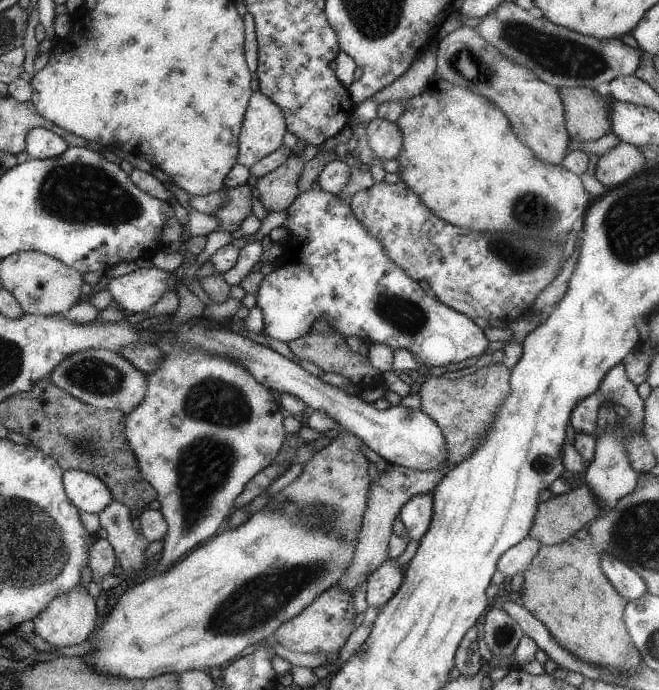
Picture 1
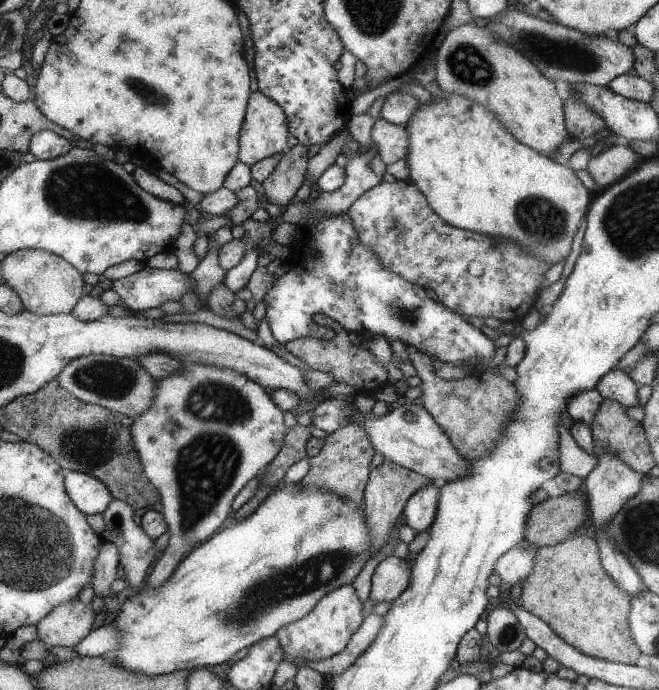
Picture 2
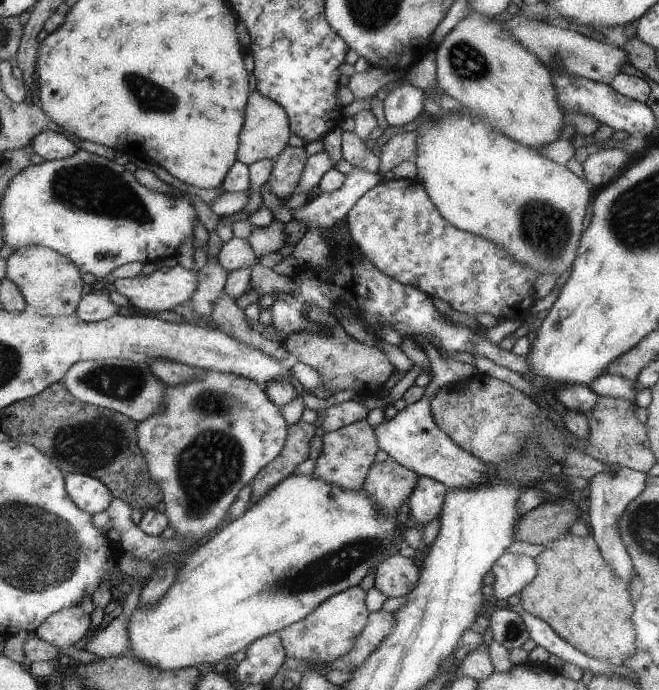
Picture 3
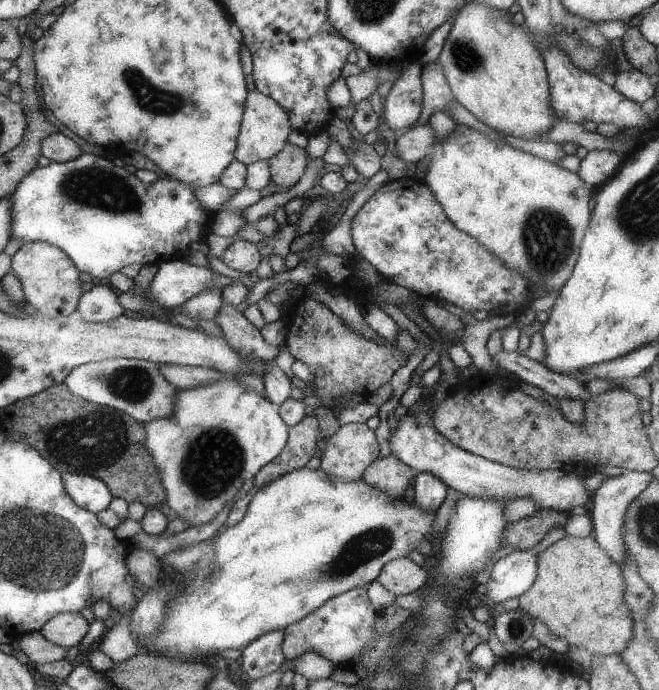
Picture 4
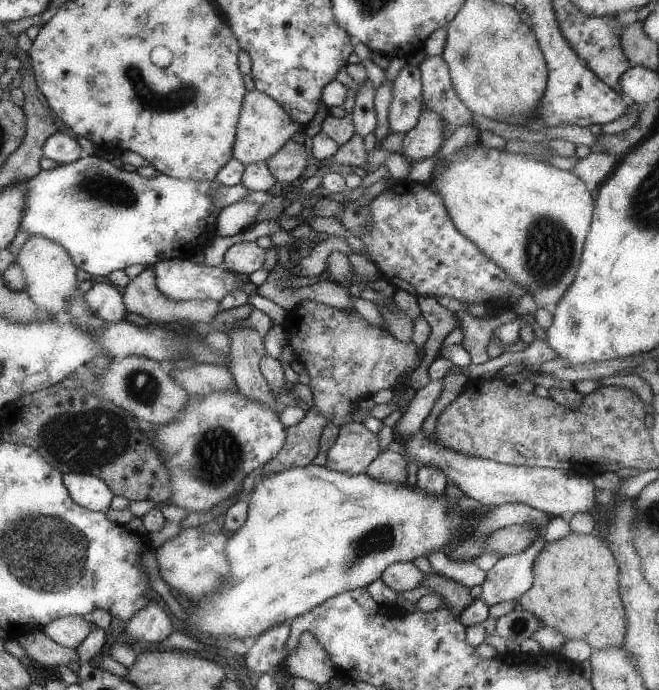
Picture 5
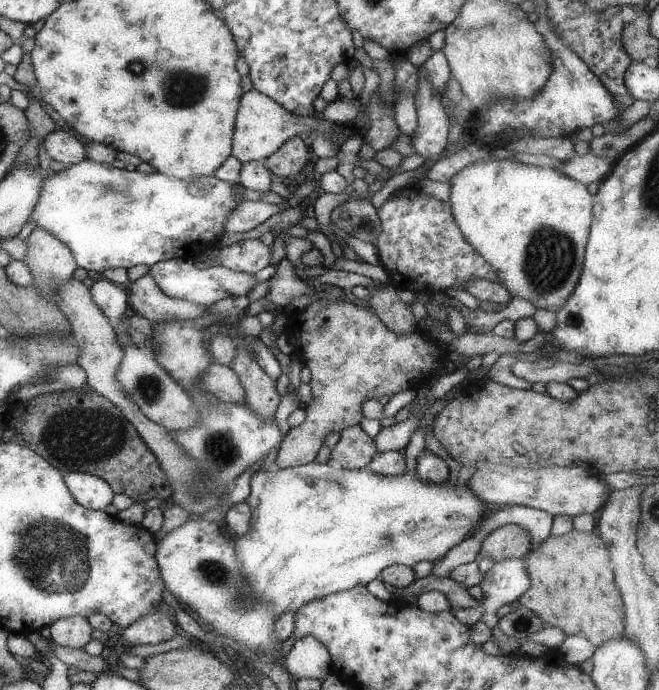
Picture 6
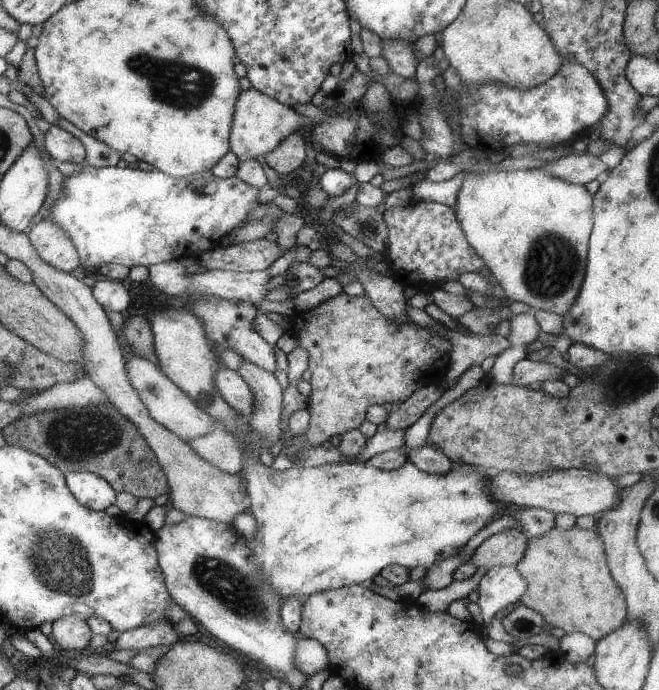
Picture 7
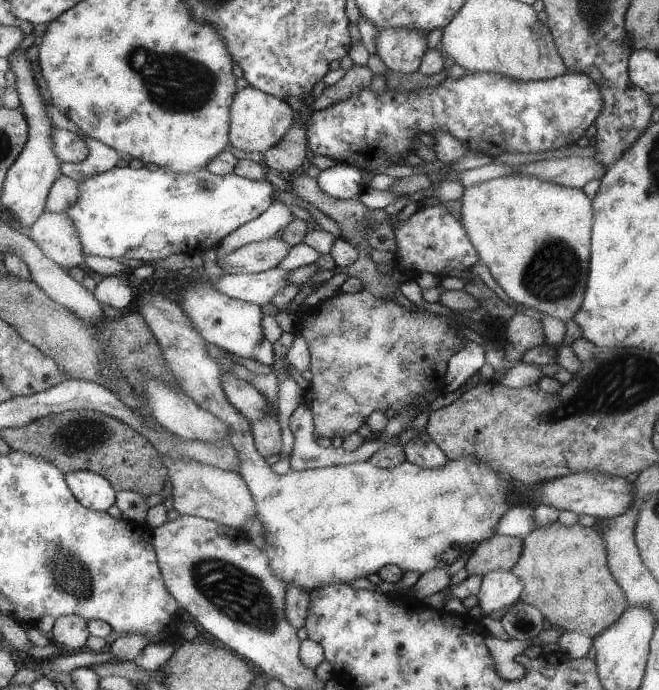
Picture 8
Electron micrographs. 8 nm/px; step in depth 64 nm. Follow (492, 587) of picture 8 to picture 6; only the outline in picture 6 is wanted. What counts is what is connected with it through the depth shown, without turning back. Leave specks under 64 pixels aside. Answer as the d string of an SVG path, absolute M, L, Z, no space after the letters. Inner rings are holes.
M513 504L513 506L507 506L507 508L503 508L503 510L491 512L489 516L485 516L485 518L479 522L479 526L473 530L471 536L467 536L463 542L459 542L457 546L453 546L451 550L445 552L445 556L441 558L441 562L439 562L437 566L433 566L431 574L433 574L435 578L449 578L449 572L451 572L453 568L477 560L479 550L481 550L481 544L485 542L485 538L487 538L493 530L497 530L497 528L501 528L501 526L511 526L511 524L515 524L515 526L525 528L525 530L531 534L531 550L529 550L523 558L517 558L517 560L511 558L511 560L495 562L495 564L483 574L483 580L479 582L479 588L483 590L483 592L481 592L479 606L483 606L483 610L485 610L483 616L481 616L481 622L483 622L489 630L493 630L493 628L497 626L497 622L499 622L499 618L495 618L495 610L497 610L499 606L503 606L503 604L515 606L517 600L519 600L519 596L521 596L523 592L527 592L527 588L531 586L531 578L529 578L529 574L527 574L525 564L527 564L529 556L549 538L549 532L551 532L551 518L553 518L553 516L551 516L549 512L545 512L545 510L533 510L533 508L523 506L523 504Z

